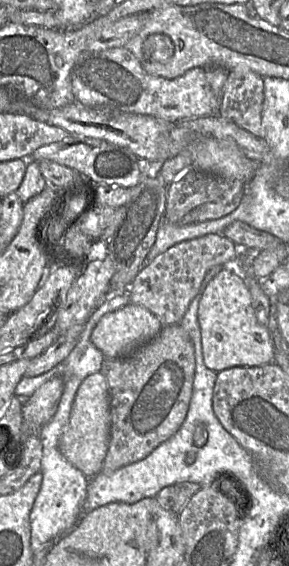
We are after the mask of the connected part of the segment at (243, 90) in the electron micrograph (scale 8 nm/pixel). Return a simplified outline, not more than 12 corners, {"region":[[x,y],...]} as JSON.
{"region":[[232,70],[218,116],[263,139],[263,77]]}

